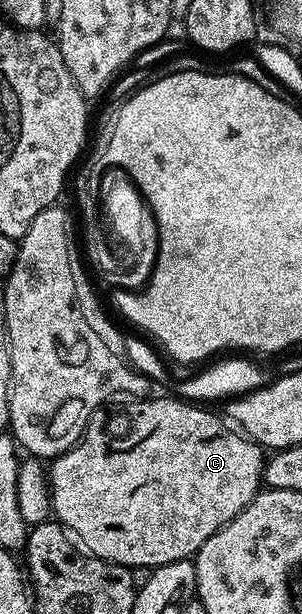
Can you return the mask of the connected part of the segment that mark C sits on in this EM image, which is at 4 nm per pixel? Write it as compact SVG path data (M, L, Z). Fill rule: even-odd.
M159 396L156 400L151 400L152 398L131 398L126 402L116 403L119 404L116 408L98 408L91 416L79 443L74 444L70 450L62 452L60 456L56 456L50 461L51 512L54 519L62 524L68 532L72 533L74 539L90 555L99 556L110 564L123 564L129 569L137 566L149 566L157 569L163 564L175 563L178 560L194 557L200 546L219 528L224 528L237 514L241 514L241 510L245 510L245 506L249 506L249 502L253 502L253 498L261 490L263 465L265 463L264 449L254 440L248 440L242 432L228 426L222 419L219 421L213 413L206 412L203 409L206 407L172 396Z

